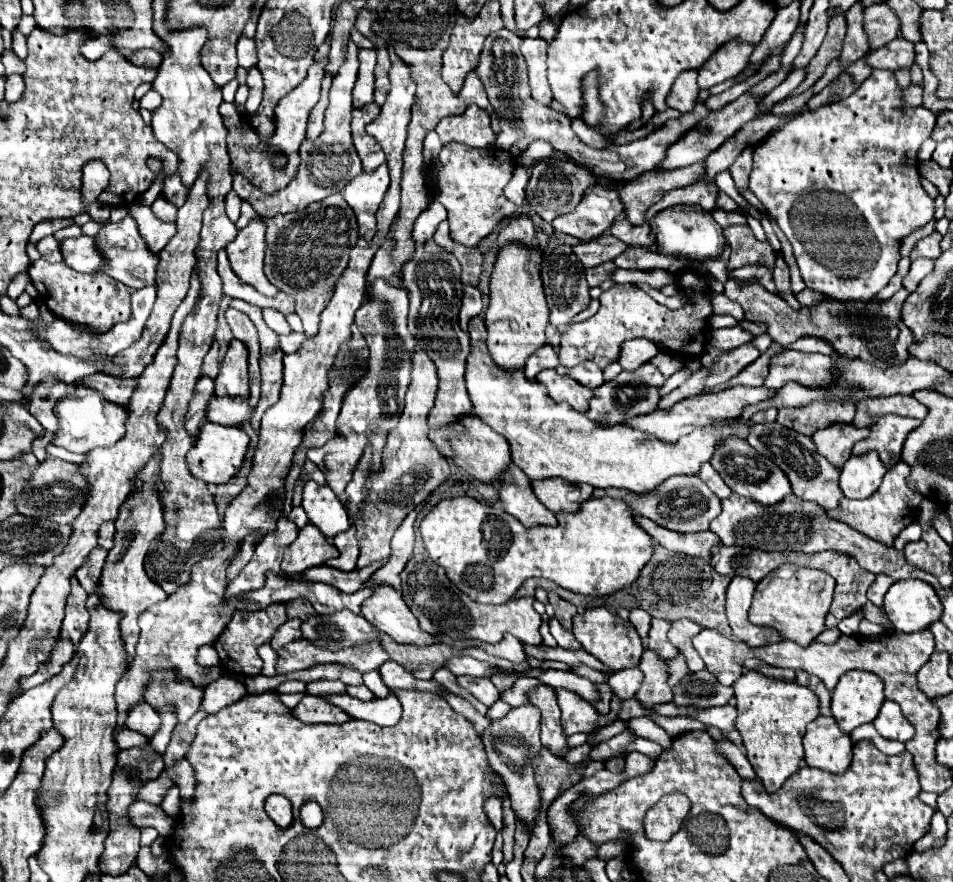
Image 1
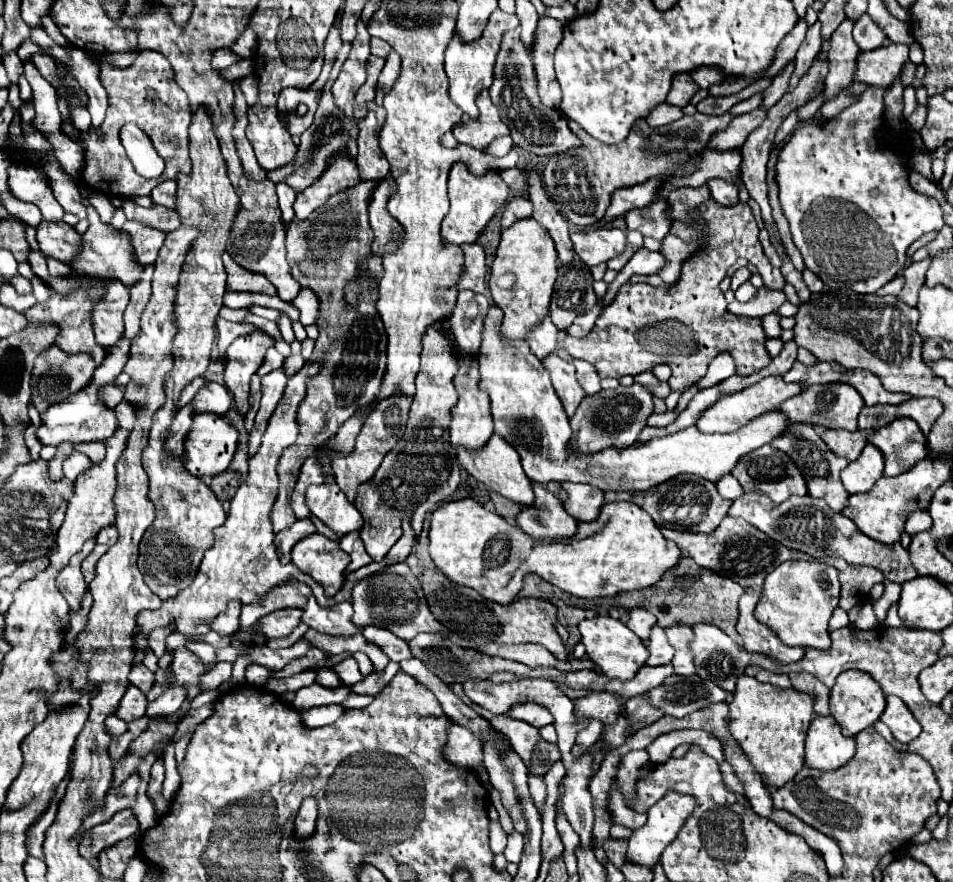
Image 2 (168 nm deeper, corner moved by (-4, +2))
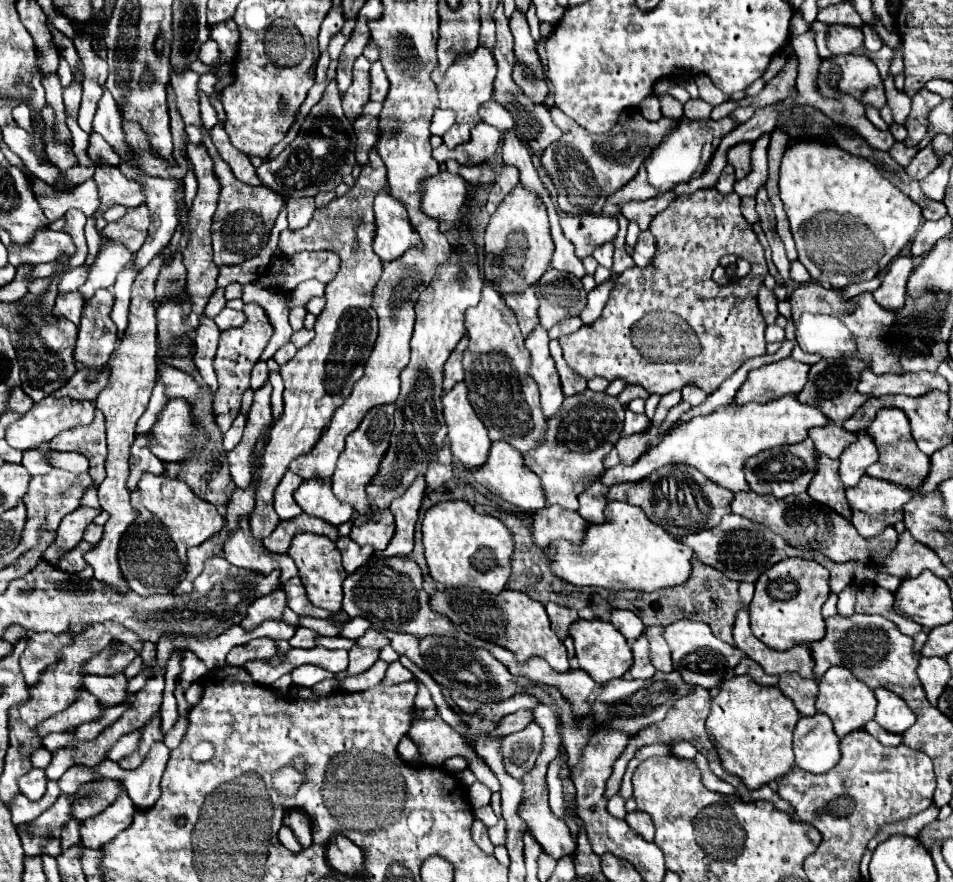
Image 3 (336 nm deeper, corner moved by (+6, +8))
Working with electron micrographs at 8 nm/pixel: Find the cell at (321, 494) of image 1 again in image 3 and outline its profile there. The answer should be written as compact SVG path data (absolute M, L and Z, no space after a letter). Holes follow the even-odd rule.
M304 480L294 492L296 504L316 518L338 526L354 516L354 508L346 502L340 502L330 488L330 480Z

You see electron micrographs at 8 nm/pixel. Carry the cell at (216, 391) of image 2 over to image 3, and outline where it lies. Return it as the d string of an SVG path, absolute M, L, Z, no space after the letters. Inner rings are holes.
M158 364L158 376L168 386L166 388L168 398L186 398L188 402L194 402L202 392L202 386L190 374L182 372L174 366Z

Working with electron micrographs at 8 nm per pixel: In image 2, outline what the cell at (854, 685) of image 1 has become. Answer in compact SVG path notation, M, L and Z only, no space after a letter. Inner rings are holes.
M846 670L838 676L836 684L830 688L830 716L840 724L842 734L856 736L860 730L872 726L884 712L886 696L880 690L878 682L862 670Z

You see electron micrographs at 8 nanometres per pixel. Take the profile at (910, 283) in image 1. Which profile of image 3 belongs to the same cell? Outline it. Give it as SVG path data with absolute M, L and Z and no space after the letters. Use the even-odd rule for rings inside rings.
M898 256L890 270L886 272L880 288L874 294L874 300L890 310L898 310L906 302L906 282L908 276L914 272L914 258L912 256Z

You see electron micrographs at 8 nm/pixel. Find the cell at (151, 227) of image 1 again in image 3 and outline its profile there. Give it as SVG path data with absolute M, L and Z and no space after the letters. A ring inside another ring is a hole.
M104 240L94 264L88 270L86 282L78 288L84 296L84 302L88 302L98 288L110 288L130 260L132 252L124 244L116 240Z

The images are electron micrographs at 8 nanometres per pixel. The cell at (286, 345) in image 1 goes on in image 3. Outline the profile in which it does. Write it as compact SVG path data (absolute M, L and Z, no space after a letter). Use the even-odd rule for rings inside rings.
M304 328L304 330L300 330L300 332L294 332L290 340L292 340L292 344L294 344L296 348L302 348L302 346L306 346L306 344L308 344L312 338L314 338L314 332Z

